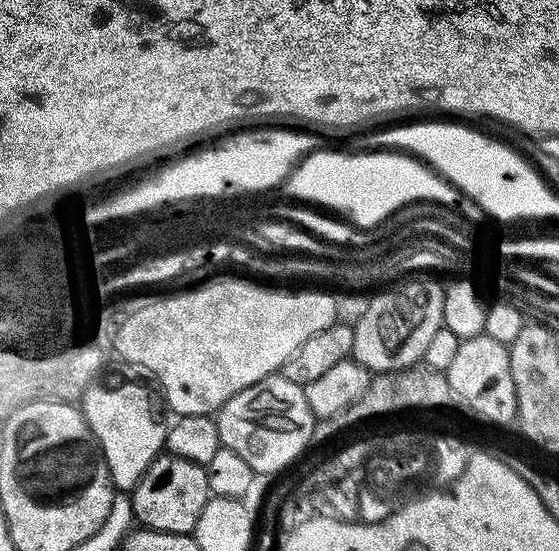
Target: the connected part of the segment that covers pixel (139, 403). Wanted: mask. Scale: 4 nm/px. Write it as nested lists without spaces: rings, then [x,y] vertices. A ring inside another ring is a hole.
[[[119,383],[116,387],[92,385],[81,396],[82,413],[103,450],[111,482],[120,492],[130,492],[138,485],[145,469],[149,469],[149,465],[161,454],[167,442],[169,423],[168,420],[163,420],[164,408],[161,406],[160,396],[156,392],[155,395],[143,383]]]

